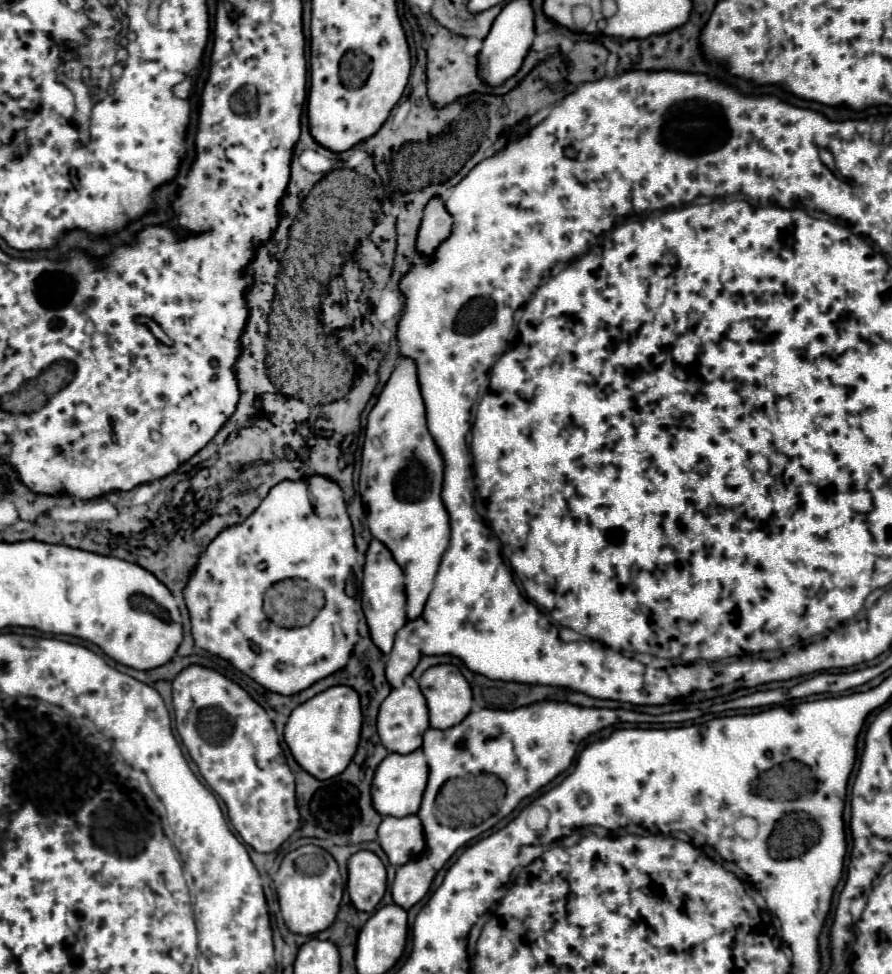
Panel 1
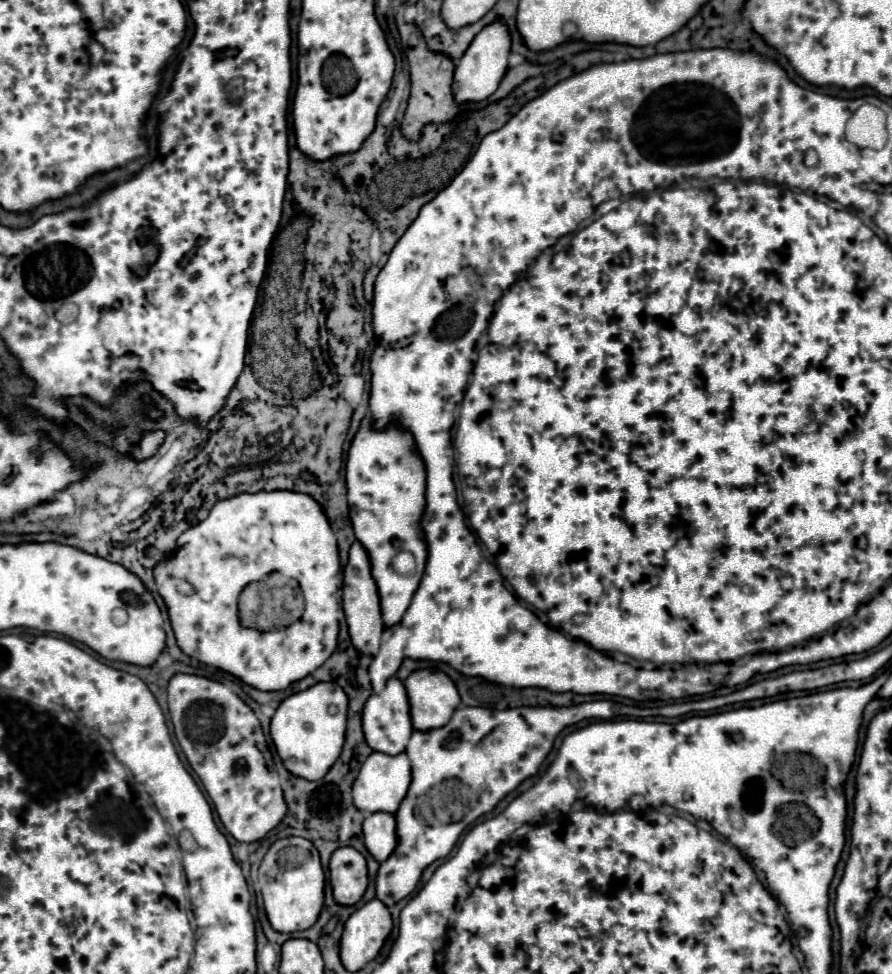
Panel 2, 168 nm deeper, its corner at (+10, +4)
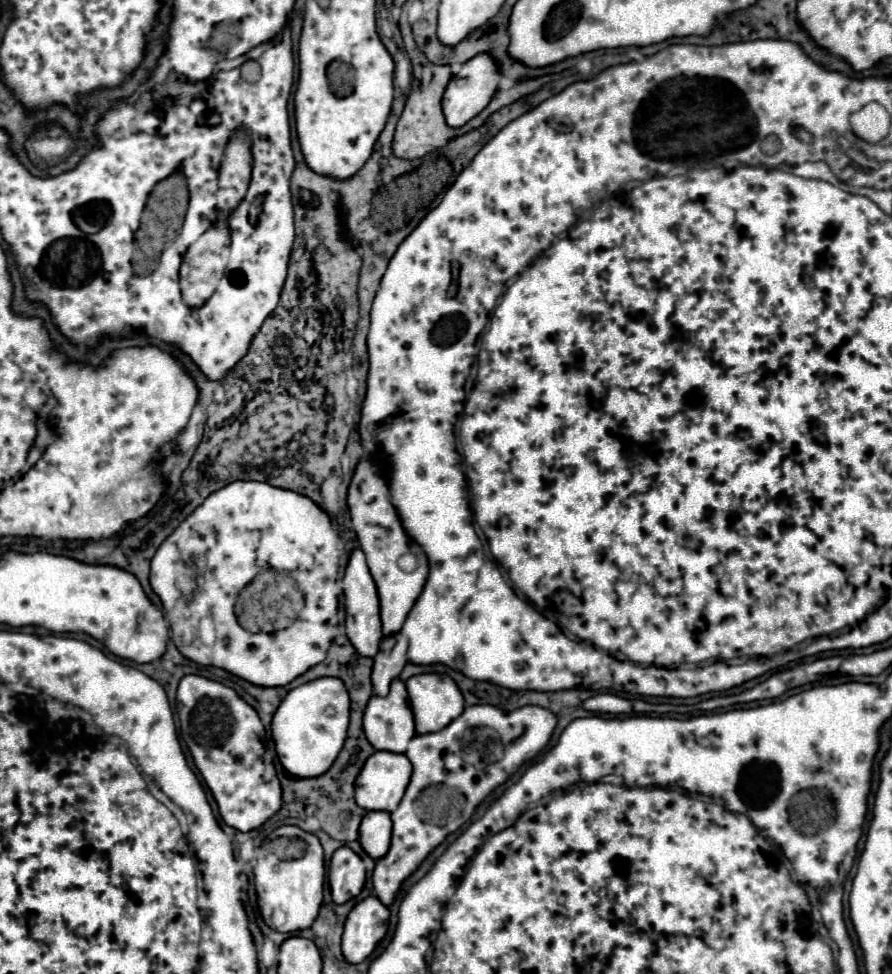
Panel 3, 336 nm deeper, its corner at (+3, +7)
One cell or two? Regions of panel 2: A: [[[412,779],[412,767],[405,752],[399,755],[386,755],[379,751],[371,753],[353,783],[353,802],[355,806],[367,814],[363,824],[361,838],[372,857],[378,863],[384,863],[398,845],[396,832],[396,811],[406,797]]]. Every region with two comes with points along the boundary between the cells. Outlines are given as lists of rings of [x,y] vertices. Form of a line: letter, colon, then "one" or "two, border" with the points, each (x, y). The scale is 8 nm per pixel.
A: two, border (367, 814), (377, 811), (392, 812), (394, 814)

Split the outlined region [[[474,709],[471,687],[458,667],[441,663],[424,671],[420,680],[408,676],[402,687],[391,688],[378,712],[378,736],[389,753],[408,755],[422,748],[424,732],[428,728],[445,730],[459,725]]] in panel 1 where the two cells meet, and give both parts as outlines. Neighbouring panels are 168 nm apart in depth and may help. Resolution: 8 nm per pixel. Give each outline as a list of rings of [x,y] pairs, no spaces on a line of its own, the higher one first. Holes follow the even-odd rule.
[[[441,663],[432,666],[424,671],[417,682],[426,698],[431,729],[445,730],[459,725],[475,709],[471,687],[455,665]]]
[[[412,676],[405,677],[402,687],[391,688],[379,709],[376,727],[381,745],[389,753],[408,755],[422,748],[424,732],[429,728],[429,713],[426,698]]]

